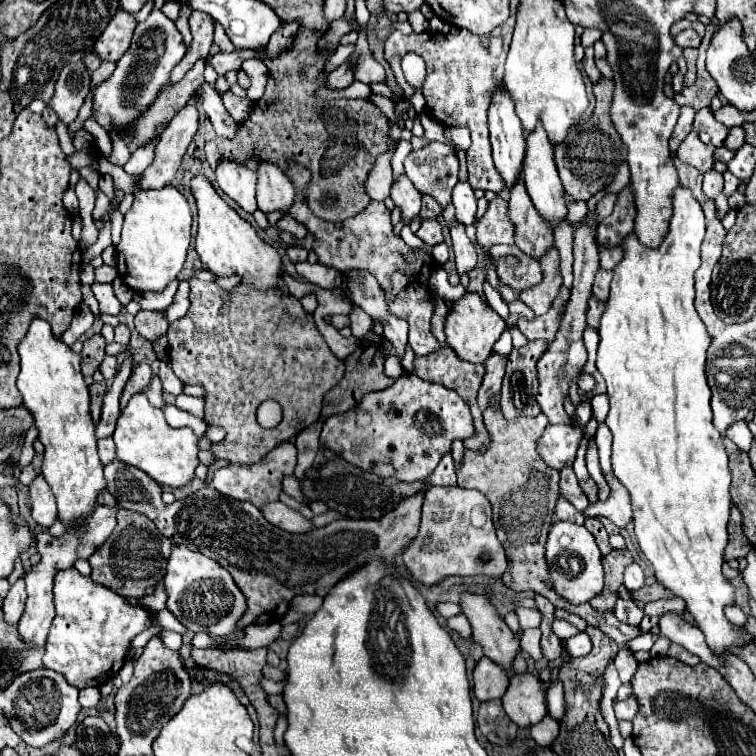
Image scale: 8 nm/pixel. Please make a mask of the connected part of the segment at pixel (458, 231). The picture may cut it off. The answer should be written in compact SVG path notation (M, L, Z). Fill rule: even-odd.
M447 205L443 211L443 219L449 225L451 239L453 239L453 251L455 251L455 261L457 261L457 273L469 273L477 265L477 251L475 245L469 241L465 235L465 227L455 219L455 209L453 205Z

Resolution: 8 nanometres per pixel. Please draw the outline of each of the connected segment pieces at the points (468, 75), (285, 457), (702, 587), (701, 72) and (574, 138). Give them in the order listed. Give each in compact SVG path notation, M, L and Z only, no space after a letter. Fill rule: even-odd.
M515 13L493 29L487 35L475 35L465 29L459 29L459 35L441 35L441 33L421 33L421 35L403 35L399 31L393 31L385 41L385 59L391 65L395 79L399 87L403 89L405 97L411 97L415 93L415 87L411 87L401 71L401 59L407 53L419 53L423 61L427 63L427 79L421 87L421 93L427 101L427 113L437 117L447 127L467 127L471 131L473 145L467 151L467 167L469 167L469 183L473 189L483 191L495 191L499 193L505 187L505 181L501 181L501 173L497 173L497 167L493 165L491 157L491 145L489 145L489 129L487 129L487 107L491 103L491 93L495 85L503 85L503 65L505 57L509 53L509 41L513 35L515 25Z
M289 441L277 445L273 449L273 453L269 453L265 457L265 461L259 461L257 465L225 465L225 467L219 467L215 473L213 473L213 487L221 493L221 495L227 495L227 497L233 497L237 501L251 501L253 505L261 507L269 501L277 501L279 499L279 493L281 493L281 479L285 475L291 475L293 469L297 465L297 447L291 445Z
M679 185L677 189L673 189L673 217L669 223L669 233L665 235L665 239L661 241L661 245L657 249L645 247L637 241L635 231L631 231L629 235L623 237L621 241L621 249L623 249L623 259L617 263L617 267L613 269L613 281L611 281L611 293L609 299L605 303L605 313L601 315L601 325L599 325L599 349L597 349L597 371L603 375L603 379L607 381L607 395L611 401L611 409L607 415L607 425L613 433L613 473L615 477L621 481L621 485L629 491L631 495L631 505L633 505L633 523L635 523L635 535L637 535L637 543L639 549L643 551L643 555L651 561L651 565L655 567L655 577L657 581L673 595L673 597L683 597L687 603L687 611L691 611L691 615L697 621L697 627L705 633L705 639L709 643L709 647L713 649L715 655L723 655L725 651L729 651L729 647L733 645L741 645L743 641L751 639L751 635L743 629L743 627L735 627L731 625L725 615L723 615L723 607L733 603L733 585L721 575L721 565L723 565L723 549L727 545L727 519L729 519L729 509L731 509L731 501L729 501L729 483L731 483L731 475L727 469L727 453L725 447L721 443L721 435L715 431L713 423L711 423L711 407L709 407L709 399L711 399L711 389L707 385L707 375L705 375L705 363L707 363L707 349L711 345L711 337L707 335L707 329L703 325L703 321L699 319L693 301L695 301L695 291L693 291L693 275L699 269L699 247L705 235L705 215L701 205L697 205L697 199L693 197L691 189L685 189L683 185Z
M707 25L707 33L699 45L699 59L697 59L697 81L693 87L687 87L683 91L679 91L673 99L677 105L689 105L693 109L701 109L701 107L709 107L711 99L719 95L719 89L717 89L717 83L713 81L713 77L707 73L705 69L705 51L709 47L709 41L715 33L715 27L713 25Z
M601 79L595 87L593 87L593 95L595 95L595 111L591 113L589 119L585 119L583 123L577 123L571 131L567 141L563 141L561 145L555 147L555 163L559 169L559 177L563 181L565 193L571 195L573 199L583 199L587 201L589 197L593 197L595 193L599 193L603 187L607 187L613 177L619 171L621 161L625 159L625 147L623 141L619 137L619 133L615 131L613 123L611 123L611 99L613 99L613 81L611 79Z

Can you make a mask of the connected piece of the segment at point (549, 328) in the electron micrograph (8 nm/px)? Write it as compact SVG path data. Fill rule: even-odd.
M563 285L561 287L561 293L559 297L553 301L553 307L549 309L549 313L541 315L541 317L535 317L533 321L527 321L523 317L519 317L519 329L521 333L529 339L529 341L547 341L551 343L557 329L559 329L559 323L561 323L561 317L565 315L565 305L567 305L567 299L569 299L569 289Z

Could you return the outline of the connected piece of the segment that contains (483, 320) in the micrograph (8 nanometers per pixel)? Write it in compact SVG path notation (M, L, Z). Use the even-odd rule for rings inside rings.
M465 293L461 299L457 299L445 317L445 337L447 345L463 359L471 363L483 363L491 351L495 341L505 331L505 321L491 309L491 305L481 299L477 293Z

